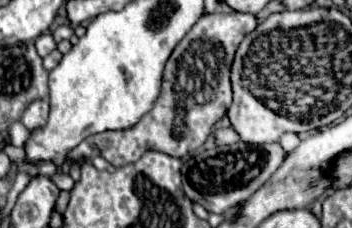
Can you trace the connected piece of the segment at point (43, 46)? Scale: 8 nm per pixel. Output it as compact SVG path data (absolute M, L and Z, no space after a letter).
M41 34L41 36L35 40L35 48L37 48L37 54L39 54L41 58L45 58L51 50L57 48L57 44L55 44L55 40L53 40L51 34Z

